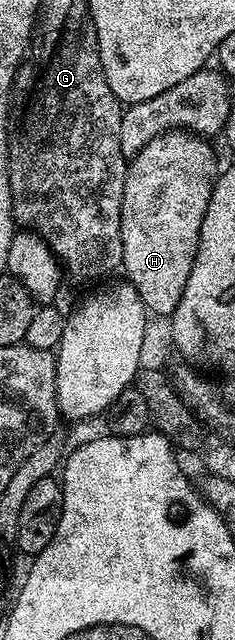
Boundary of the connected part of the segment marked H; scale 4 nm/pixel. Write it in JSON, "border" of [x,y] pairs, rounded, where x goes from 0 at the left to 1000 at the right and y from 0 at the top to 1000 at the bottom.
{"border":[[[736,203],[698,208],[694,213],[655,216],[604,231],[596,239],[557,245],[545,256],[545,270],[528,273],[528,320],[519,322],[519,341],[511,342],[511,358],[519,359],[519,397],[528,409],[519,425],[532,425],[540,442],[587,453],[617,481],[647,494],[728,495],[736,484],[774,472],[774,453],[791,453],[791,434],[809,434],[809,422],[834,408],[834,392],[843,391],[843,372],[860,366],[860,341],[877,341],[877,322],[894,322],[902,298],[919,289],[928,261],[919,263],[919,238],[898,231],[889,220],[872,214],[830,211],[796,203]]]}

